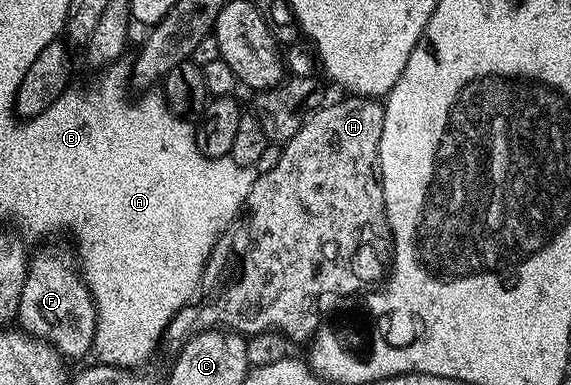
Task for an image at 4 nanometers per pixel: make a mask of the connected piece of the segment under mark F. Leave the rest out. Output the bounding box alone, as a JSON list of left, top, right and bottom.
[16,249,97,357]

